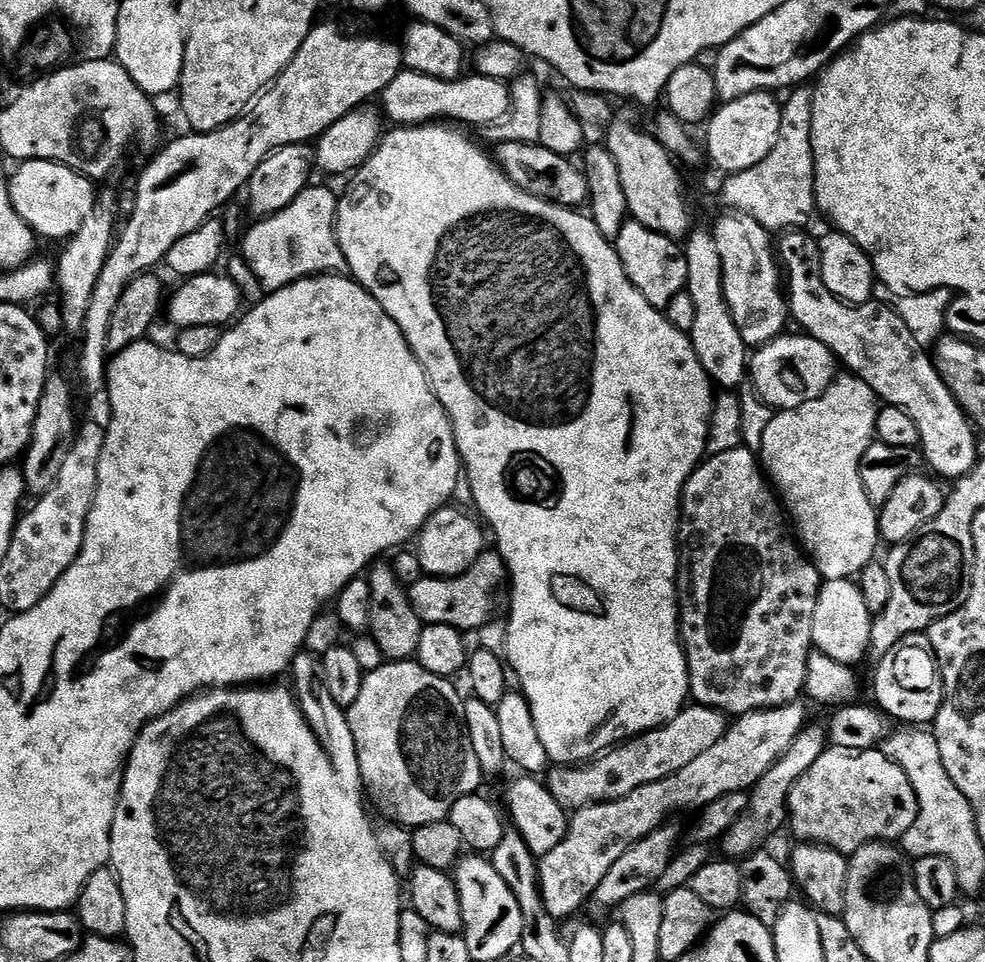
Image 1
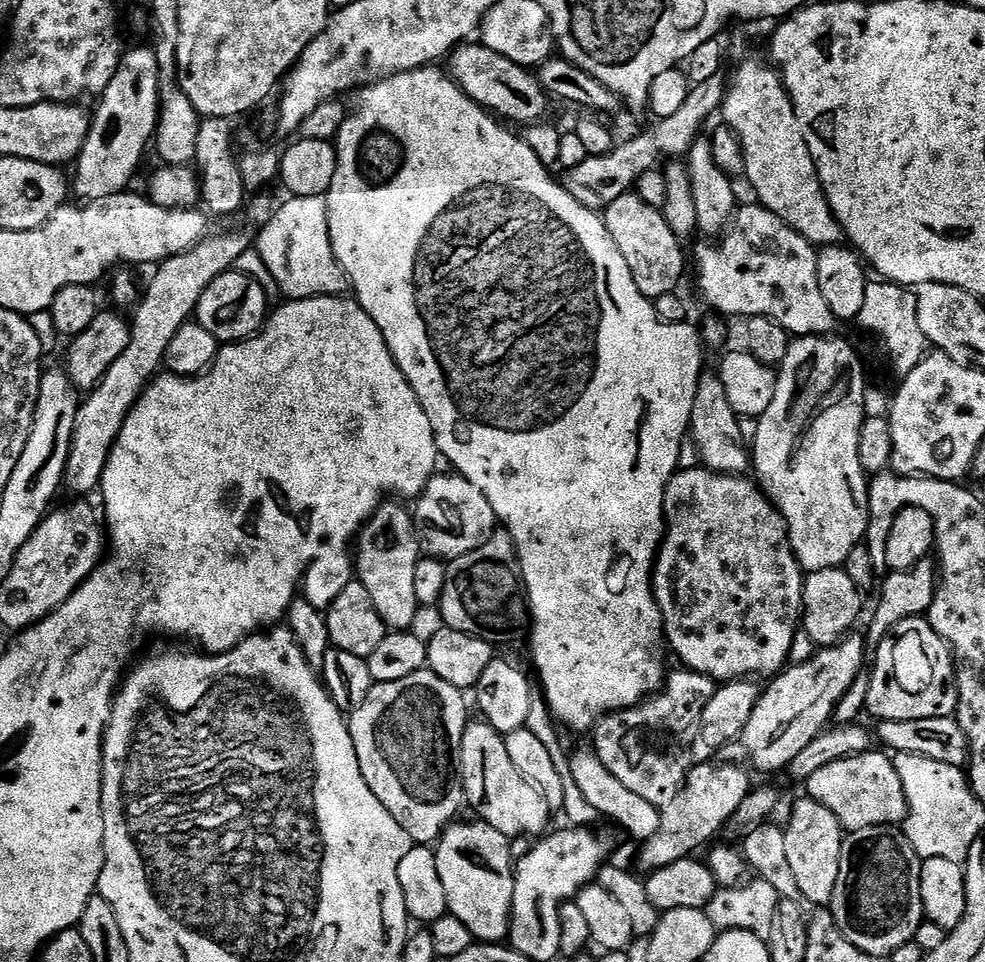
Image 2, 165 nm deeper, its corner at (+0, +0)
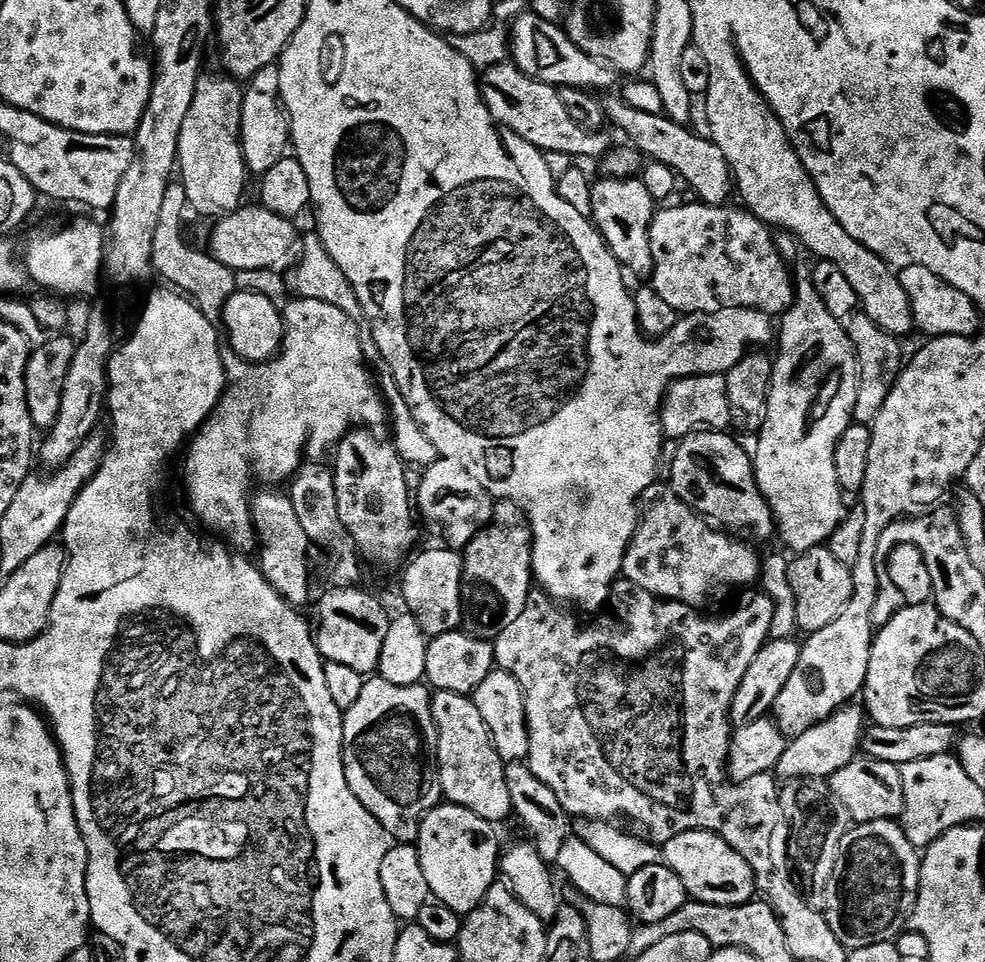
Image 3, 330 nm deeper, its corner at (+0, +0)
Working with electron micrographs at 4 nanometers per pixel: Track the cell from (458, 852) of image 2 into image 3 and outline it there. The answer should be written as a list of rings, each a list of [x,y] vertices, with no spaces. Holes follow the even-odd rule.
[[[441,802],[438,807],[431,808],[421,819],[418,847],[422,858],[422,874],[426,874],[429,893],[446,906],[450,906],[450,910],[461,914],[474,911],[479,908],[493,884],[497,883],[502,847],[500,848],[496,831],[487,820],[478,818],[478,814],[447,802]]]

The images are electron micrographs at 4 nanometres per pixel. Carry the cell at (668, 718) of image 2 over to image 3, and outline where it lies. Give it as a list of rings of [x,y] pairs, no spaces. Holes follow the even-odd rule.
[[[621,579],[614,588],[616,616],[604,616],[601,620],[586,625],[581,632],[576,632],[577,613],[565,601],[556,599],[549,592],[534,590],[528,596],[526,610],[522,610],[522,614],[518,614],[518,618],[495,638],[496,668],[510,673],[522,686],[530,734],[530,750],[526,761],[528,769],[542,782],[546,782],[554,794],[558,794],[558,802],[562,802],[569,817],[612,822],[617,819],[615,816],[629,816],[634,823],[641,824],[649,832],[647,835],[656,842],[668,841],[688,829],[702,828],[716,832],[740,854],[752,848],[752,860],[760,860],[760,872],[768,876],[768,872],[773,873],[778,868],[768,868],[768,860],[764,860],[764,844],[768,844],[768,832],[760,832],[760,824],[764,824],[764,828],[768,828],[768,824],[777,829],[781,827],[780,800],[768,800],[768,796],[780,796],[778,780],[772,772],[763,772],[739,782],[731,779],[728,775],[728,751],[734,731],[732,703],[742,686],[742,678],[746,678],[746,670],[750,670],[750,662],[758,658],[770,639],[774,602],[763,590],[748,590],[741,596],[744,597],[733,612],[728,612],[725,616],[703,616],[699,607],[684,604],[680,600],[663,600],[661,596],[650,594],[636,584]]]

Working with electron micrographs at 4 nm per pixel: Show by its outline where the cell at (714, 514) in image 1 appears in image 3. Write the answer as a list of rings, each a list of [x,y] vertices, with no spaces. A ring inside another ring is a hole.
[[[654,483],[640,497],[636,533],[624,559],[623,579],[663,600],[704,606],[715,592],[723,588],[744,590],[761,577],[761,553],[735,538],[740,539],[713,526],[682,502],[667,483]]]

